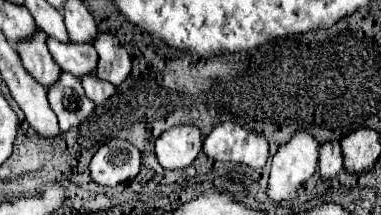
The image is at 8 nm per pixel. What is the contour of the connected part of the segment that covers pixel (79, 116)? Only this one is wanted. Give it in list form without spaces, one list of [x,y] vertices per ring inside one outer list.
[[[61,72],[59,84],[55,84],[55,88],[47,90],[47,98],[49,98],[53,112],[59,118],[61,132],[67,132],[67,130],[79,126],[95,110],[95,104],[91,104],[91,100],[87,100],[81,82],[75,80],[75,76],[71,76],[69,72]]]

